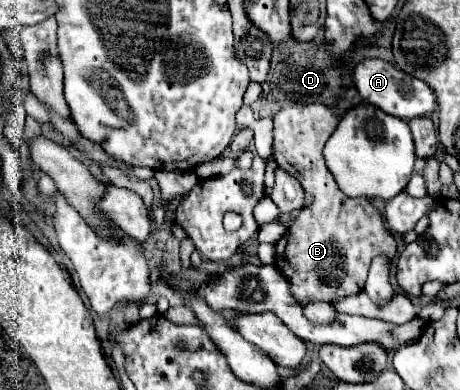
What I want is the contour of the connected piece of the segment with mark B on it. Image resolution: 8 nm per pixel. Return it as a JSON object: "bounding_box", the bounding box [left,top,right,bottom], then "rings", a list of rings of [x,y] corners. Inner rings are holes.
{"bounding_box":[274,104,396,304],"rings":[[[306,104],[306,106],[288,106],[284,110],[278,110],[274,116],[274,160],[276,164],[286,170],[290,176],[294,176],[306,192],[314,196],[314,202],[298,212],[298,216],[290,222],[288,234],[280,240],[282,242],[282,258],[280,258],[280,242],[276,244],[276,266],[284,272],[284,276],[292,284],[292,294],[298,302],[306,304],[310,298],[324,300],[324,302],[336,302],[342,296],[356,294],[364,288],[368,268],[374,256],[386,254],[392,258],[396,254],[396,238],[394,234],[384,226],[380,210],[376,210],[368,198],[352,198],[346,196],[340,186],[336,186],[336,180],[332,178],[332,172],[328,170],[324,162],[324,144],[330,138],[332,130],[338,124],[338,118],[332,114],[330,108],[322,104]]]}

